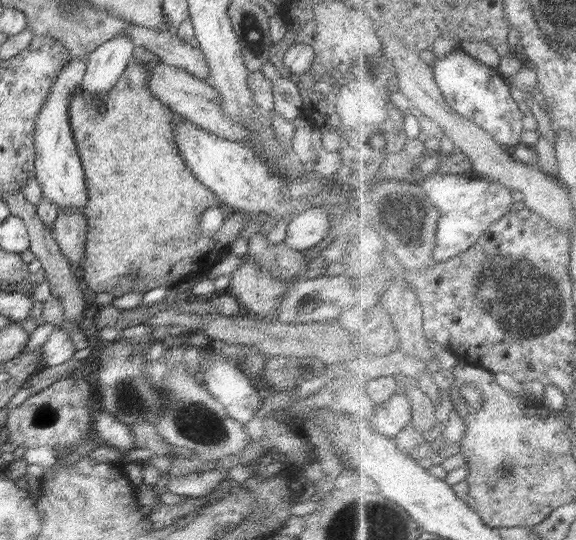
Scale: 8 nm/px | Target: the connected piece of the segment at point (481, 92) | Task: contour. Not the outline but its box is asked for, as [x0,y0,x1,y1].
[433,51,526,147]

